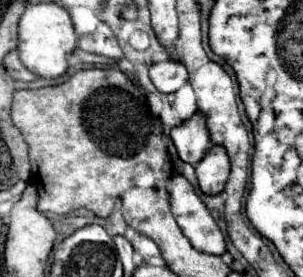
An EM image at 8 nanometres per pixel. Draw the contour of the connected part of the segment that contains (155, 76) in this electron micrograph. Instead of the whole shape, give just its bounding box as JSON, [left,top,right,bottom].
[150,59,188,93]

